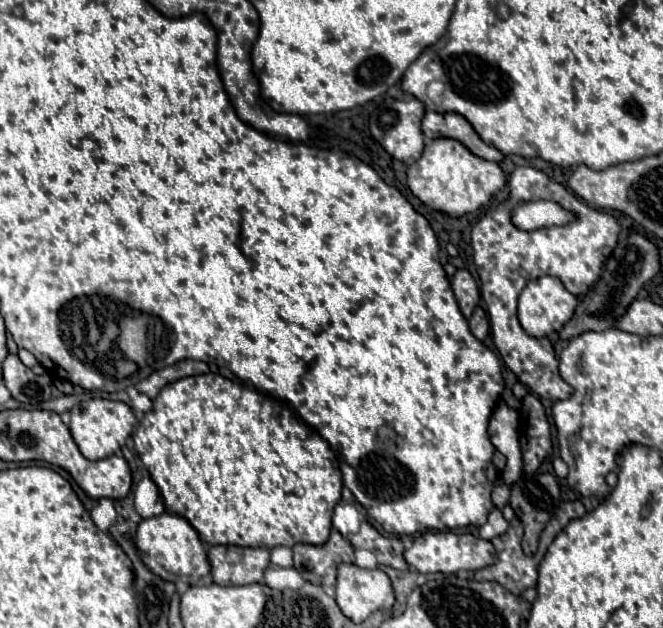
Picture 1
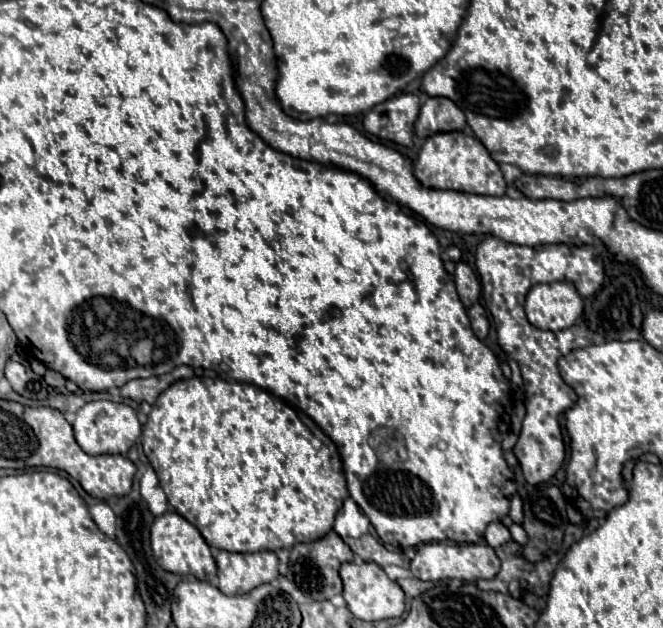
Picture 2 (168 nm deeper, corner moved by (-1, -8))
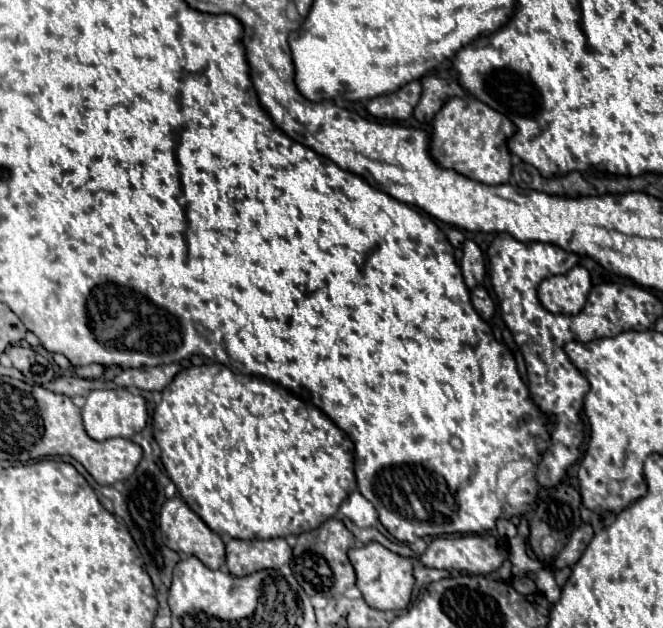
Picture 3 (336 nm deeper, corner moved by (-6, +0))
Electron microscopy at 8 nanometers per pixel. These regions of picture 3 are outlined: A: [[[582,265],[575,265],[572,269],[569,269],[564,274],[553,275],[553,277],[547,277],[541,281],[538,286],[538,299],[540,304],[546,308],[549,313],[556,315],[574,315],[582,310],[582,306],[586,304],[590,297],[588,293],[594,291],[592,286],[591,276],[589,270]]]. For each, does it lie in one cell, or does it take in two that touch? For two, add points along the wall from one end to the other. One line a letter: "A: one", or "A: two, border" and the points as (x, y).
A: one

